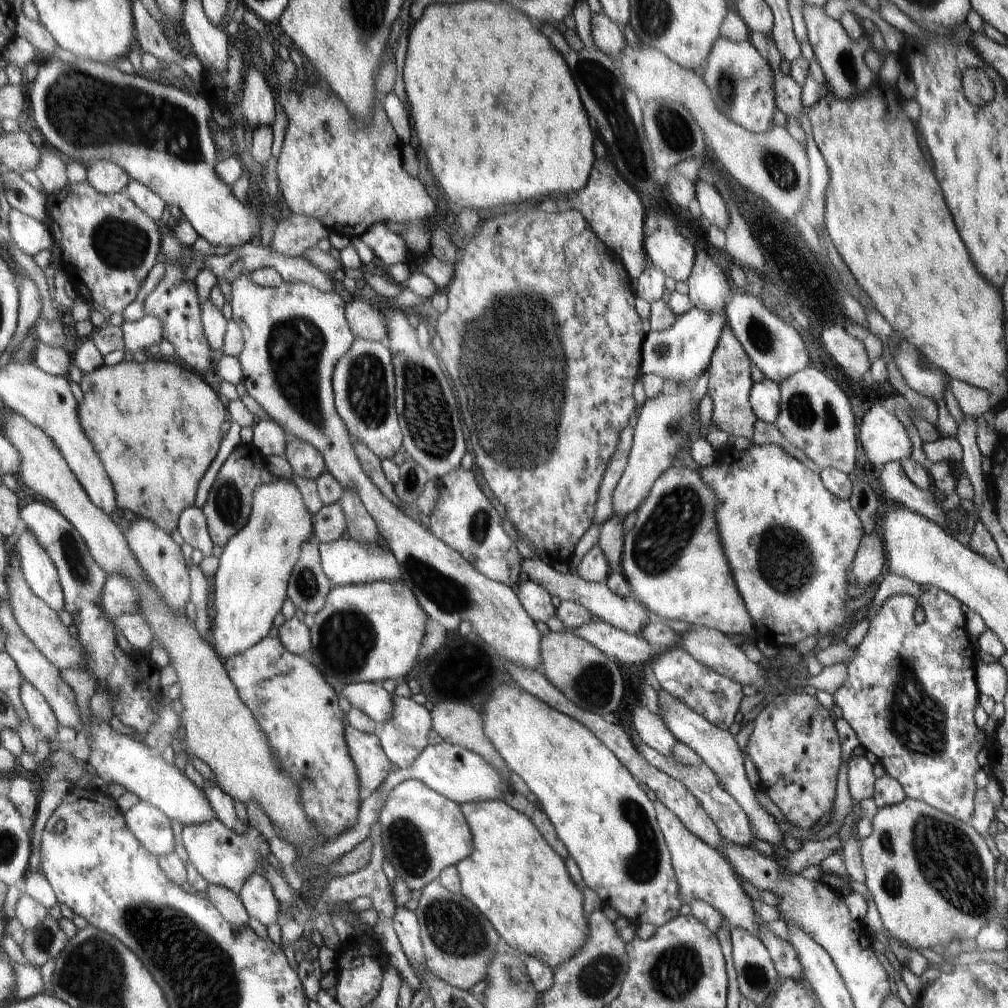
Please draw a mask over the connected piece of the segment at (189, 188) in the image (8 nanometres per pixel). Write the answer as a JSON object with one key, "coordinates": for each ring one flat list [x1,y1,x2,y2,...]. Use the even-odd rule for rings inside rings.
{"coordinates":[[50,57,44,60,44,64,41,63,38,66,38,72,35,80,30,86,30,106,32,106,32,116,38,125,38,128,42,131,42,134,46,137,46,140,57,148,61,154,68,155,74,161,80,161,87,165,92,160,108,160,119,166,128,174,129,178,133,178,138,182,147,186,164,200,168,205,175,204,183,212,182,219,187,220,192,228,198,233,198,236,202,236,204,240,208,240,210,244,214,246,228,246,229,248,239,247,240,245,251,243,252,238,261,238,260,235,260,214,258,209,252,206,251,203,244,206,244,202,240,202,230,186,226,186,218,176,216,176,216,145,212,140,212,134,210,133,210,124,212,120,211,103,205,94,192,94,181,91,178,88,172,88,172,86,162,86,158,82,152,82,152,80,146,80,142,76,128,76,128,74,122,74,120,70,112,68,109,64,101,62,91,61,88,59,79,58,74,63,65,62,57,57]]}

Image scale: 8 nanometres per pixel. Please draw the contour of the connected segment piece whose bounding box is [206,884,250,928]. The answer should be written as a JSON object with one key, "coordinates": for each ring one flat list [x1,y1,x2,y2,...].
{"coordinates":[[208,884,206,892,208,893,208,900,232,926,235,928,248,926,250,915,244,908,238,893,232,892,224,886,216,886,216,884]]}

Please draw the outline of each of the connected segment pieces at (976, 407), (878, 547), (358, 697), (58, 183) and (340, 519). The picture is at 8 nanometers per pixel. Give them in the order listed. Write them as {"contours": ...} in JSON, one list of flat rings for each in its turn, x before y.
{"contours":[[[956,378,950,379,950,388,954,398,956,398,956,402,958,402,958,406,966,416,978,418,984,412,992,410,990,396,986,390]],[[876,531,864,533,852,563,852,572,859,587,872,585,881,573,886,572,886,564,885,549,880,534]],[[375,683,347,684,340,694,351,706,362,710,379,725,392,720,392,698,394,695]],[[46,146,40,148,40,162,33,171,42,182,42,188,47,196,62,190,69,183,64,164,52,148,46,148]],[[340,500,324,505,319,512,313,514,312,526,314,526,313,541,317,543,328,543,343,538,347,526]]]}

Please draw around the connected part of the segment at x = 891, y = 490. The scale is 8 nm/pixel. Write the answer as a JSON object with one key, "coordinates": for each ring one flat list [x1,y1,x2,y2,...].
{"coordinates":[[888,462,881,470,882,490,890,500,900,502,906,508,935,522,937,525,948,526,946,514,934,494,916,488,906,474,900,462]]}

